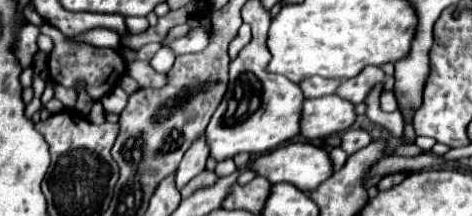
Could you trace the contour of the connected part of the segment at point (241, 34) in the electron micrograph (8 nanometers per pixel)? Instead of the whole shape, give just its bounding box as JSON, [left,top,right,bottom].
[229,22,251,60]

